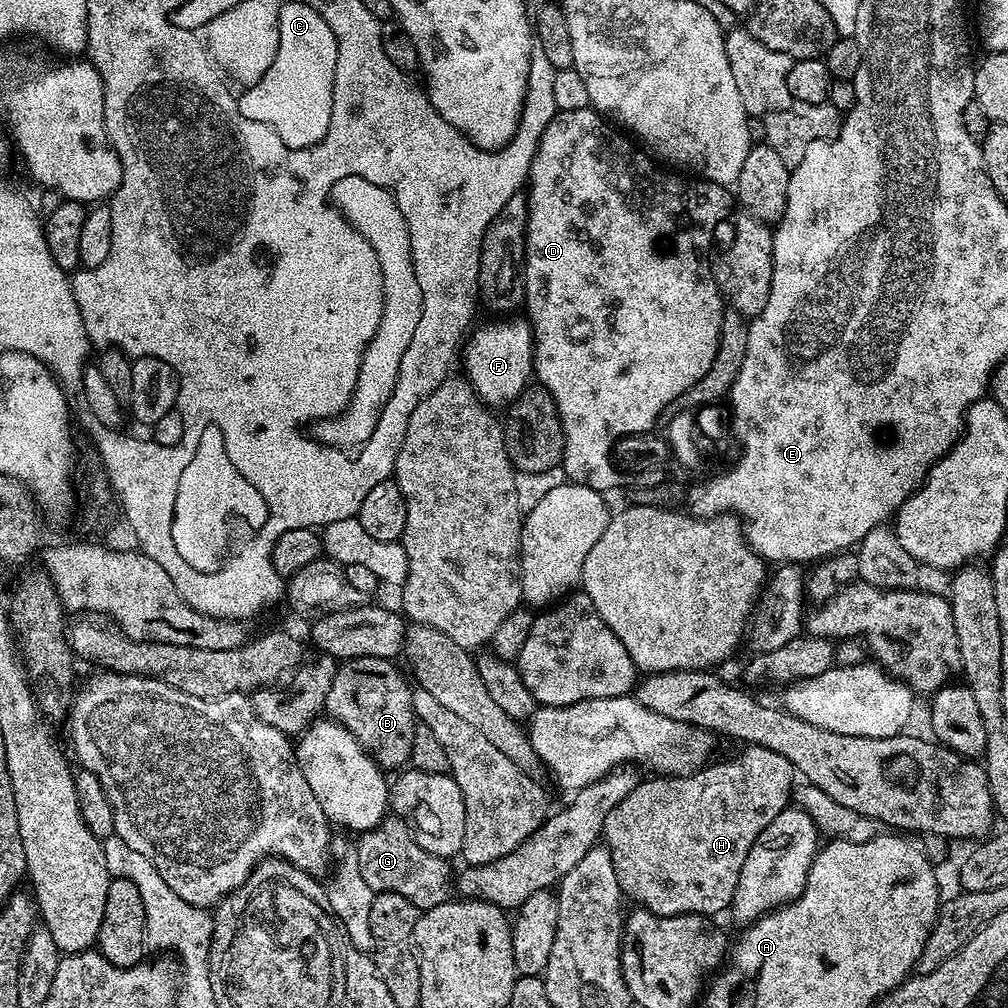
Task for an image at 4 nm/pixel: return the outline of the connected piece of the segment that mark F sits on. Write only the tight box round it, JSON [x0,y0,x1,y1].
[462,318,534,406]

